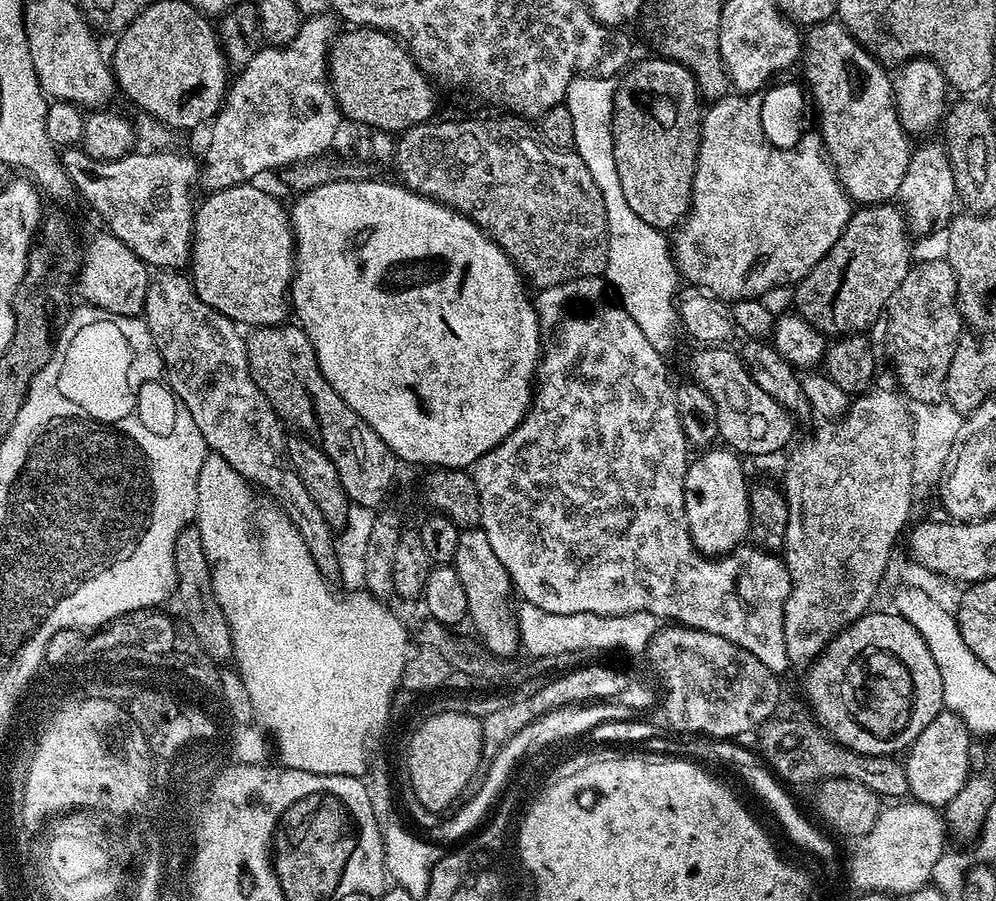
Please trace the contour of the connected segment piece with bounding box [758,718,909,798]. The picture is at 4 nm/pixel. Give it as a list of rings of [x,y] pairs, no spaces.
[[[772,718],[764,724],[759,733],[761,736],[758,752],[772,775],[785,785],[812,783],[815,785],[817,782],[834,778],[850,778],[854,782],[862,782],[881,798],[887,798],[887,796],[892,796],[888,798],[904,798],[909,795],[906,770],[895,755],[871,756],[850,750],[834,739],[827,729],[820,727],[812,718],[807,718],[808,720],[778,719]]]

